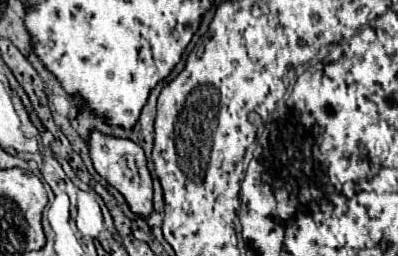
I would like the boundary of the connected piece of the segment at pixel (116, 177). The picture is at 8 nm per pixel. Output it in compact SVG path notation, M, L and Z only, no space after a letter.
M93 130L87 140L89 156L93 160L93 166L99 176L103 176L111 186L115 186L131 206L131 210L139 216L149 216L153 212L153 186L151 186L151 174L147 170L147 160L143 154L143 148L129 138L117 138L101 134L99 130Z

